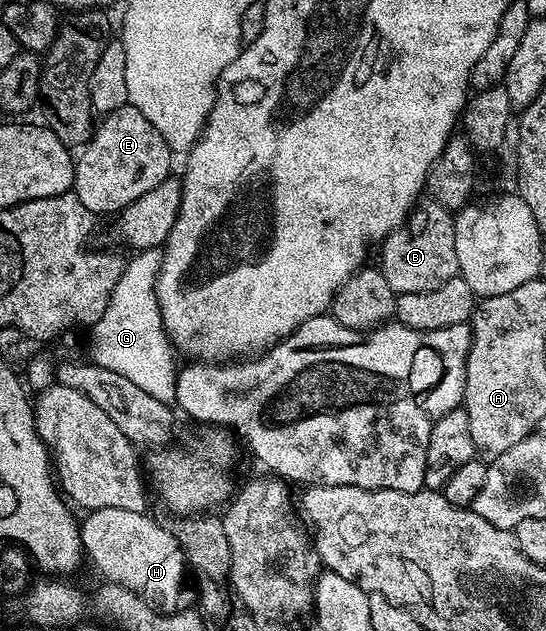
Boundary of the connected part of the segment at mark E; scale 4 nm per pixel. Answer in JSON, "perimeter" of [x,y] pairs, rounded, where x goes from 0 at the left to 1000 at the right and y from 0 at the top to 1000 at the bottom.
{"perimeter":[[[234,166],[214,173],[205,182],[194,184],[187,193],[189,197],[181,195],[172,203],[167,220],[143,241],[137,252],[137,293],[134,298],[134,307],[145,314],[148,325],[156,325],[156,331],[163,331],[167,339],[176,344],[203,339],[209,342],[244,319],[251,319],[251,312],[273,306],[273,300],[280,300],[280,293],[295,293],[295,287],[315,276],[317,241],[295,217],[295,211],[288,211],[288,204],[280,204],[280,198],[273,192],[273,185],[266,185],[266,179]]]}

